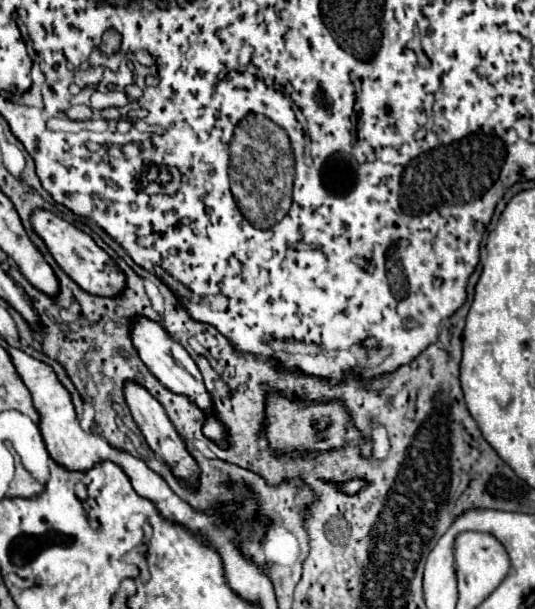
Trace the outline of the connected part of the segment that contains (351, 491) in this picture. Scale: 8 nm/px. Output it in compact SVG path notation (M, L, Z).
M358 477L348 479L348 481L344 481L344 483L336 483L336 489L342 491L342 493L346 493L346 495L356 495L356 493L360 493L364 487L366 487L366 481L364 481L364 479L358 479Z

